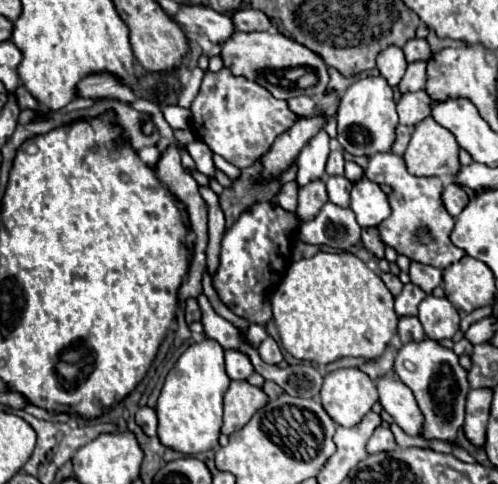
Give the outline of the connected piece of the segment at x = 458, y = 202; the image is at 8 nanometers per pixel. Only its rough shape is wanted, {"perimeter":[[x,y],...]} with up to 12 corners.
{"perimeter":[[445,185],[443,205],[453,217],[469,203],[459,185]]}

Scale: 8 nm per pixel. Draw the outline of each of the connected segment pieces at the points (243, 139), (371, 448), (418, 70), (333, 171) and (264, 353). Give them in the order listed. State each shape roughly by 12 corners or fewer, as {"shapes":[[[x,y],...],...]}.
{"shapes":[[[229,69],[205,73],[193,133],[239,169],[297,119]],[[377,427],[367,443],[369,453],[397,447],[389,427]],[[411,63],[397,85],[401,93],[425,89],[425,63]],[[331,151],[327,175],[343,175],[343,153]],[[267,337],[259,345],[265,363],[281,363],[279,345]]]}

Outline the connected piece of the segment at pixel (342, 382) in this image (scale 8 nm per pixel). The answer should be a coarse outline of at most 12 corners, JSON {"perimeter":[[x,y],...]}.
{"perimeter":[[357,367],[325,375],[321,405],[357,425],[377,403],[377,387]]}

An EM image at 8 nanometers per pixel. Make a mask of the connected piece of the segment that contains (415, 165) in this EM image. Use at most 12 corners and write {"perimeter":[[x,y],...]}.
{"perimeter":[[433,117],[403,153],[409,173],[453,177],[459,145]]}

